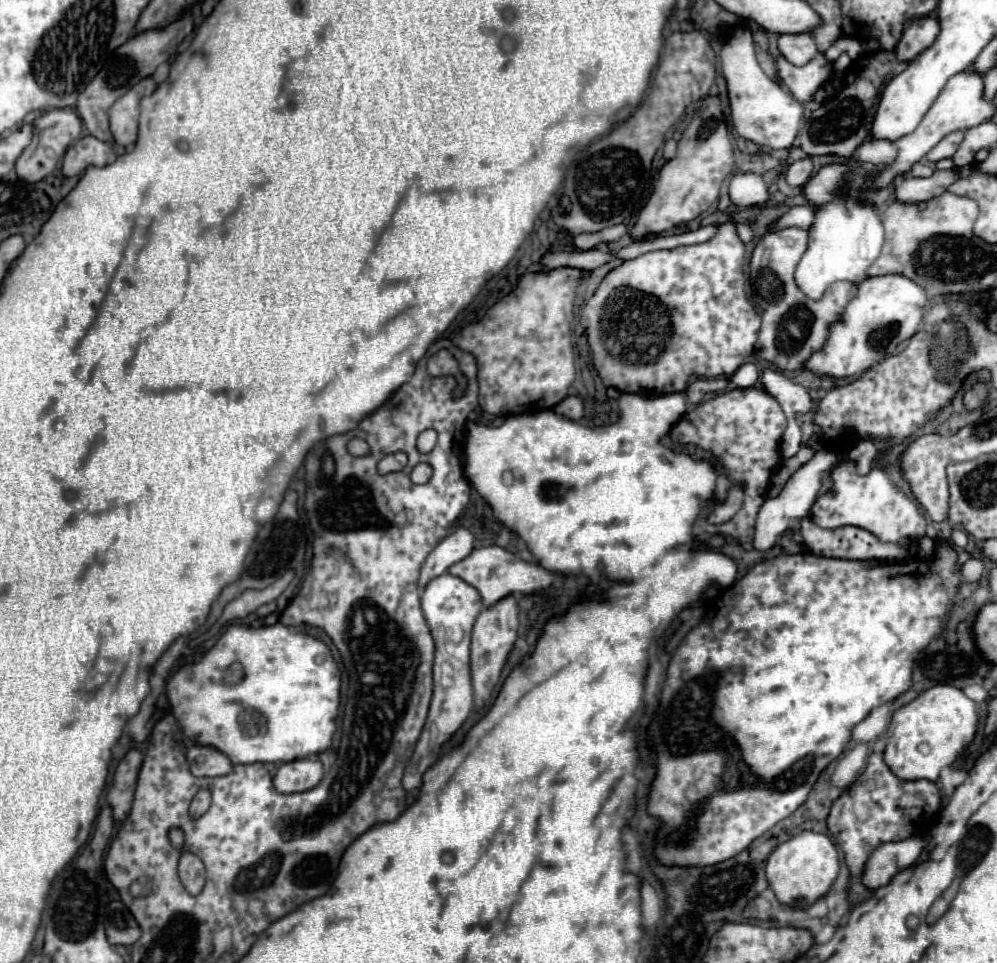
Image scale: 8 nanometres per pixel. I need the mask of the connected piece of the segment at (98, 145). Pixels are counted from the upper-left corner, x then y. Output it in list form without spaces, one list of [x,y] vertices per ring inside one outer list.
[[[85,136],[67,148],[61,170],[65,176],[81,176],[89,166],[105,166],[109,154],[111,154],[109,144],[93,136]]]

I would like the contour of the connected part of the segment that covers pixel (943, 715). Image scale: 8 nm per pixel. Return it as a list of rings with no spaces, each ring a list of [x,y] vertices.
[[[937,684],[923,690],[913,702],[895,710],[889,726],[889,744],[883,752],[885,764],[901,780],[931,780],[935,782],[941,768],[955,762],[959,752],[973,740],[977,730],[975,702],[963,690],[951,684]]]

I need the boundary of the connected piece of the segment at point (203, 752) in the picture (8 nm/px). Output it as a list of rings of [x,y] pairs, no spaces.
[[[191,746],[187,750],[187,762],[193,776],[223,776],[233,768],[225,754],[207,746]]]

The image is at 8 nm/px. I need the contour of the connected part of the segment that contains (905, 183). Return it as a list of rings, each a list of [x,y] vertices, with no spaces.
[[[953,168],[953,170],[935,170],[935,174],[931,178],[907,176],[907,178],[897,182],[895,198],[899,202],[907,202],[907,204],[929,202],[935,196],[943,194],[947,190],[947,186],[953,180],[957,180],[957,176],[959,176],[959,168]]]

